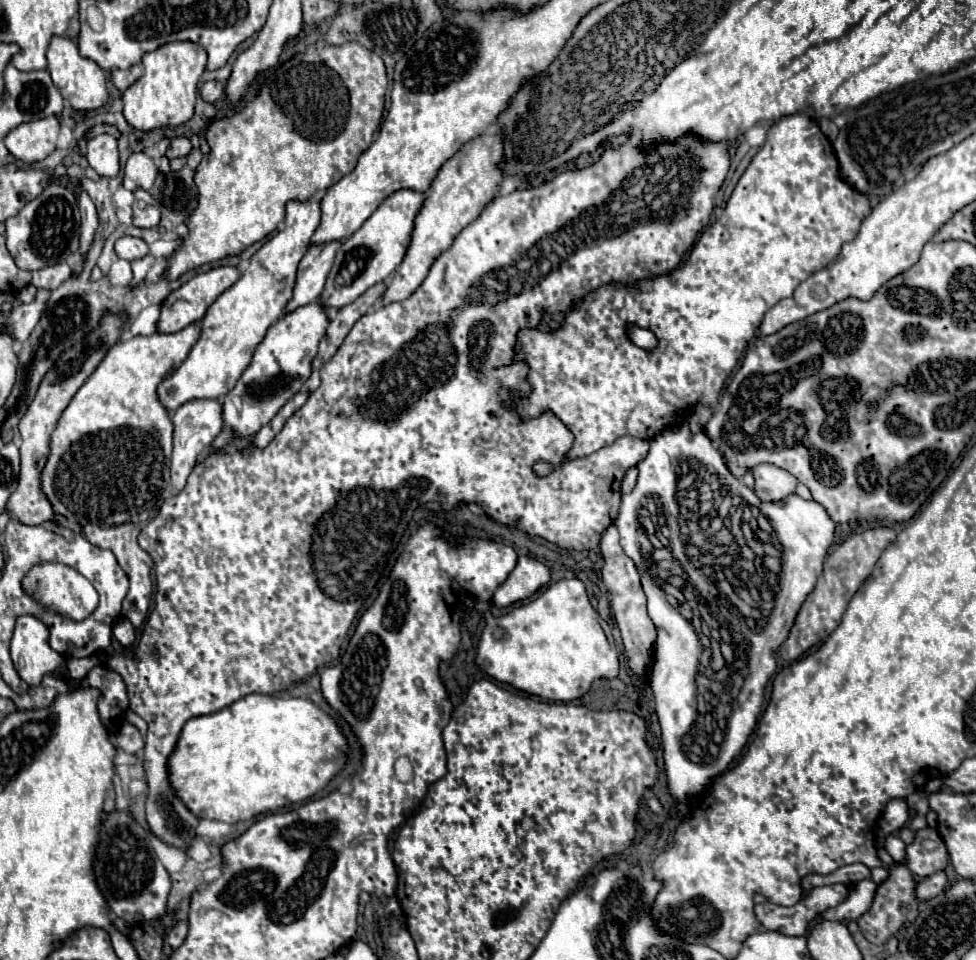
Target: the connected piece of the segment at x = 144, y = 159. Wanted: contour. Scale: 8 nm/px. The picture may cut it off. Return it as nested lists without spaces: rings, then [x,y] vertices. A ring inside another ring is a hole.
[[[135,152],[129,156],[125,164],[125,176],[123,176],[123,186],[131,192],[137,188],[149,190],[157,178],[157,166],[153,164],[153,158],[149,158],[145,152]]]

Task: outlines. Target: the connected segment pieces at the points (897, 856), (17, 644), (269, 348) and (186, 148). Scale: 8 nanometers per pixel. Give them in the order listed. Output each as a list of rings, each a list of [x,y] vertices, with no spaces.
[[[895,834],[887,836],[885,848],[887,848],[887,852],[891,854],[891,858],[895,862],[903,862],[903,858],[905,858],[905,844],[903,844],[903,840],[899,836],[895,836]]]
[[[19,616],[11,638],[11,658],[17,674],[29,686],[39,686],[45,674],[65,666],[65,658],[49,646],[49,630],[35,616]]]
[[[309,304],[297,308],[293,314],[279,318],[277,324],[267,330],[263,342],[253,354],[251,364],[221,404],[225,428],[233,430],[235,438],[257,434],[271,422],[279,408],[289,402],[297,394],[297,390],[303,388],[305,378],[309,378],[311,374],[311,360],[317,354],[317,346],[325,334],[327,324],[329,318],[325,316],[325,308],[321,304]]]
[[[177,136],[177,138],[171,140],[171,144],[169,144],[165,156],[167,156],[169,160],[179,158],[179,156],[187,156],[187,154],[191,152],[191,148],[193,148],[193,146],[191,146],[191,140],[189,140],[189,138],[185,138],[185,136]]]

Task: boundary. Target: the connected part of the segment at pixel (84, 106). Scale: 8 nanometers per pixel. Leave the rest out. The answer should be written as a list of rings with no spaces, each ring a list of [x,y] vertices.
[[[53,36],[47,50],[47,60],[49,60],[47,70],[55,86],[61,90],[63,98],[67,98],[75,110],[95,110],[107,102],[107,88],[105,88],[107,80],[103,70],[97,66],[97,62],[83,58],[73,40],[63,36]]]

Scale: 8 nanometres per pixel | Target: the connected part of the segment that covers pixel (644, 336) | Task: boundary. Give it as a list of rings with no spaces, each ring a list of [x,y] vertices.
[[[631,326],[629,328],[629,338],[633,344],[637,344],[639,348],[645,348],[645,350],[653,350],[657,346],[657,338],[651,330],[641,330],[637,326]]]

